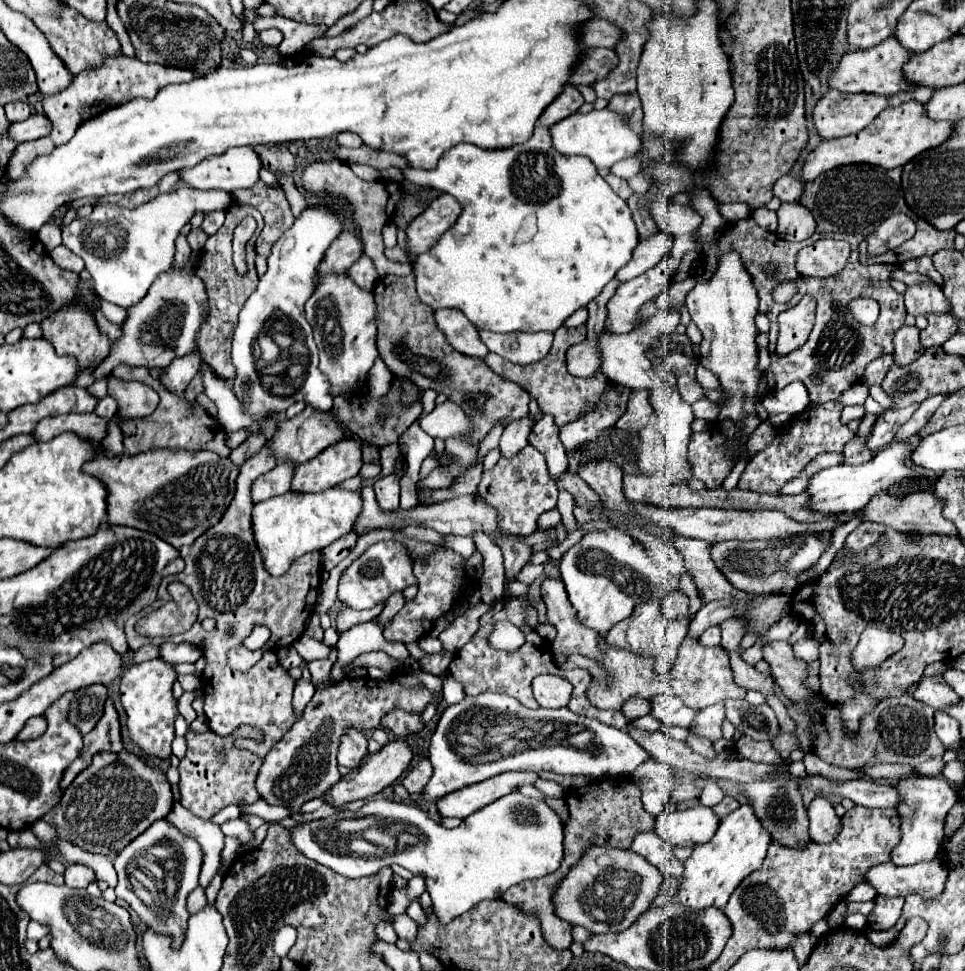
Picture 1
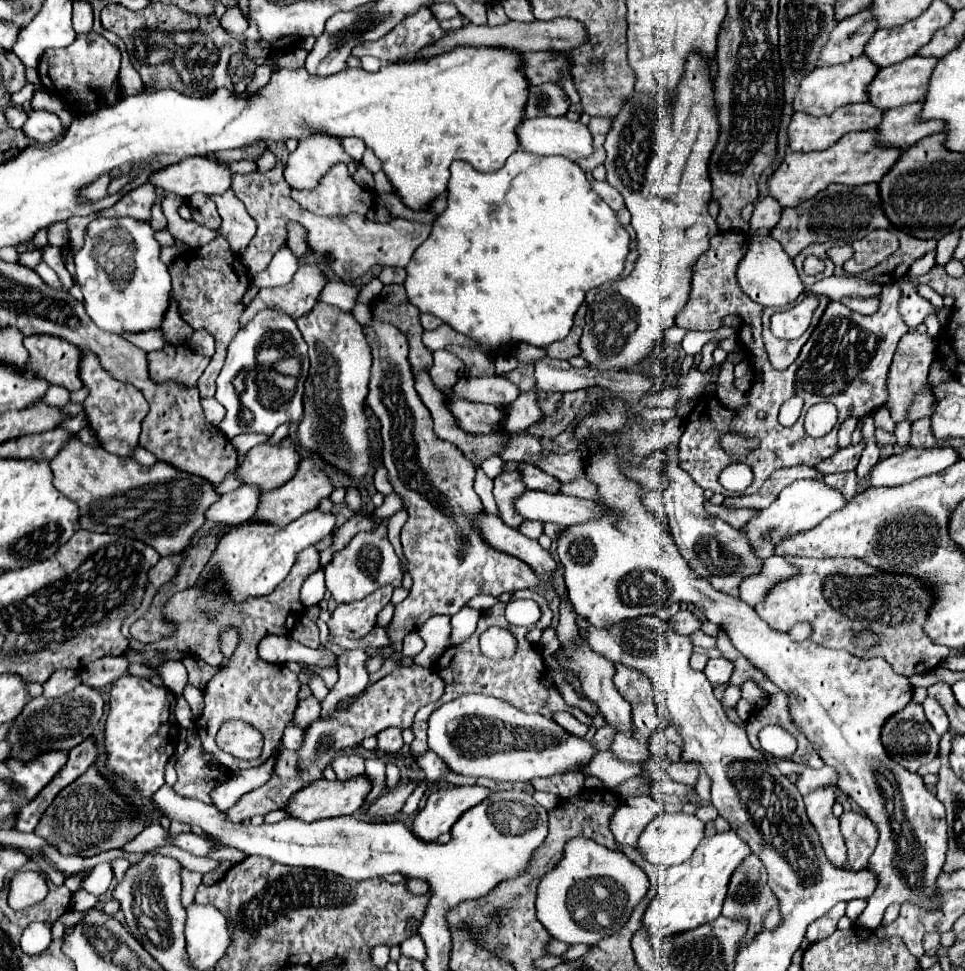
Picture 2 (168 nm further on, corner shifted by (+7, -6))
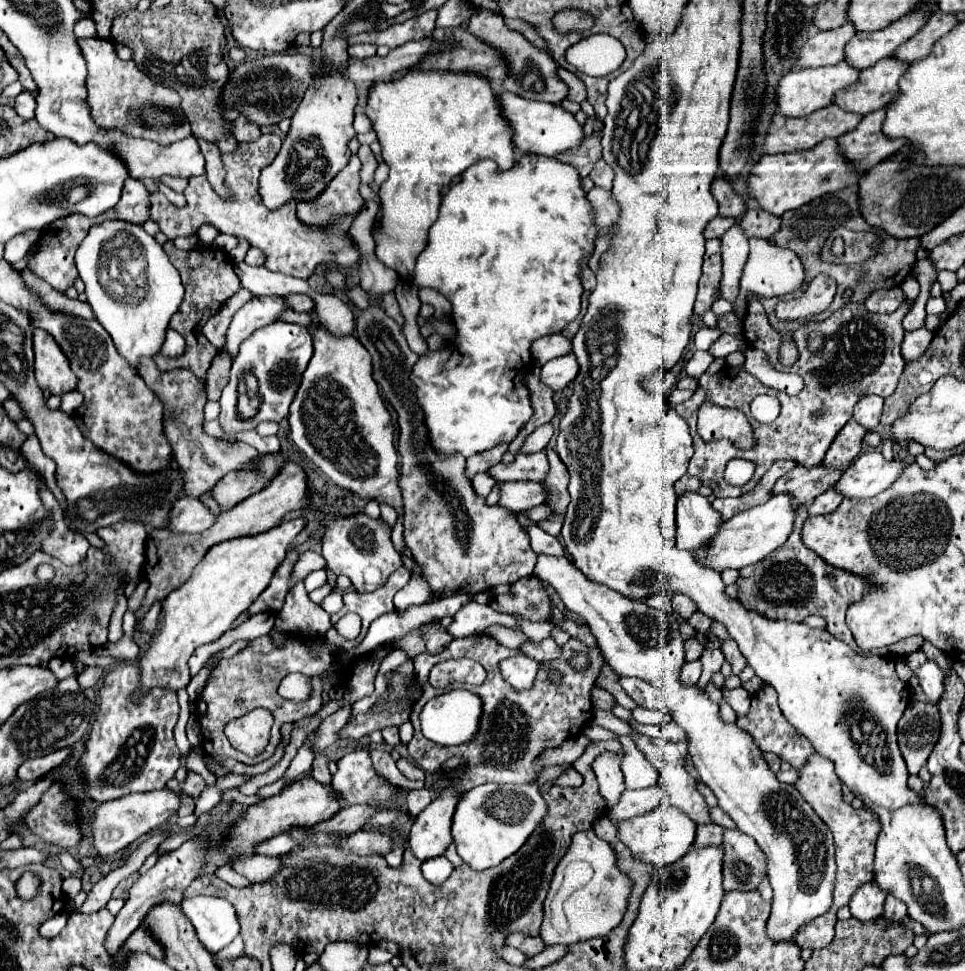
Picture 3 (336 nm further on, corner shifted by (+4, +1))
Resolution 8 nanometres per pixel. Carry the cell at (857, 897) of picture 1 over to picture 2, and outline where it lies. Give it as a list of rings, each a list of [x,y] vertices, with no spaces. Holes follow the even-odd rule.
[[[851,900],[851,902],[847,904],[847,918],[849,918],[853,924],[857,924],[857,918],[863,914],[865,902],[867,902],[867,900]]]

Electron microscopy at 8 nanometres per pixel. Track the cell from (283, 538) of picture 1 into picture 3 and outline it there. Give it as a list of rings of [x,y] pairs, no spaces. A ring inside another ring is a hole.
[[[298,517],[270,531],[228,539],[210,547],[204,559],[194,567],[192,577],[164,599],[158,631],[140,661],[142,691],[152,687],[178,691],[190,683],[188,659],[194,649],[224,635],[236,617],[240,617],[254,603],[254,599],[270,585],[274,571],[286,557],[288,545],[304,527],[306,519]]]

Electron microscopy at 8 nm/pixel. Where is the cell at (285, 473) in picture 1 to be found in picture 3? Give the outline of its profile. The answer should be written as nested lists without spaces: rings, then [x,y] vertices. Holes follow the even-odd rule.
[[[184,497],[172,507],[172,519],[168,529],[180,533],[200,533],[216,523],[218,515],[214,515],[200,499]]]

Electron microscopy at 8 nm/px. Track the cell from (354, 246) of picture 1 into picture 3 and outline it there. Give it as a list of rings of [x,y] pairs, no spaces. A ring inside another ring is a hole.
[[[254,297],[252,301],[248,301],[242,309],[236,311],[230,327],[228,327],[228,335],[226,335],[226,343],[224,349],[234,357],[240,343],[244,339],[248,339],[248,335],[252,335],[256,329],[278,321],[280,313],[288,311],[288,303],[284,297]]]

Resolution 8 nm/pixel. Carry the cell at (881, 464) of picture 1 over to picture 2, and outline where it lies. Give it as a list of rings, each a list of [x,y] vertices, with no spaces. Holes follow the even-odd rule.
[[[797,480],[797,482],[789,484],[789,486],[785,486],[781,490],[781,494],[777,496],[777,500],[769,508],[757,512],[741,528],[741,532],[747,536],[755,556],[759,560],[767,560],[769,556],[775,554],[775,542],[777,540],[785,540],[785,538],[789,538],[793,534],[799,534],[799,532],[815,528],[821,520],[825,520],[835,510],[841,510],[845,504],[847,502],[845,502],[843,494],[833,490],[833,488],[829,488],[821,480]]]

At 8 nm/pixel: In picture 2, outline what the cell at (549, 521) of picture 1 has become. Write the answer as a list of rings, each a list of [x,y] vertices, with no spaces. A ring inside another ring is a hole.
[[[525,520],[521,526],[519,526],[519,532],[523,532],[527,538],[531,540],[537,540],[541,534],[543,534],[543,522],[529,522]]]

